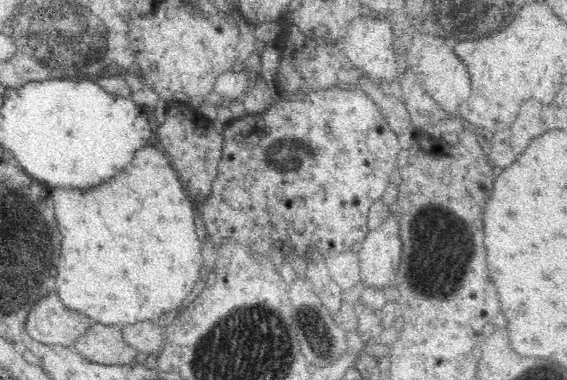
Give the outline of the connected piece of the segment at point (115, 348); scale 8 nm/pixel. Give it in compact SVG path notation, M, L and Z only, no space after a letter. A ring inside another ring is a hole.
M95 324L76 342L72 347L81 356L99 364L126 364L135 359L131 344L123 338L123 328L119 328L119 332L111 332L109 326Z

